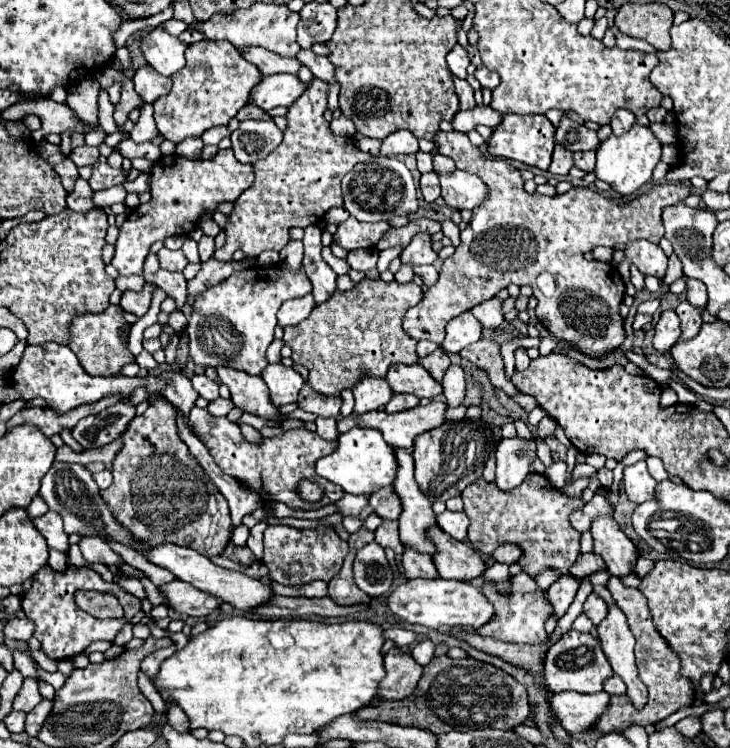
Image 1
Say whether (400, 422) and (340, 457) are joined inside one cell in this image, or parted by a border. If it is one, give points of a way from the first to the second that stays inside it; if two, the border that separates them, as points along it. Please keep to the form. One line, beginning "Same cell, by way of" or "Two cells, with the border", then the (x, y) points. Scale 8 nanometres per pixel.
Two cells, with the border (340, 433), (345, 433), (354, 427), (375, 429), (382, 433), (384, 441), (393, 448)

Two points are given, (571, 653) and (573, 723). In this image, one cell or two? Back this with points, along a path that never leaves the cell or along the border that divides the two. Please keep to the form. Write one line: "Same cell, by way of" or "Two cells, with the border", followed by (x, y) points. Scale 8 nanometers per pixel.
Two cells, with the border (551, 692), (575, 691), (576, 693), (594, 694), (599, 693), (603, 690)

